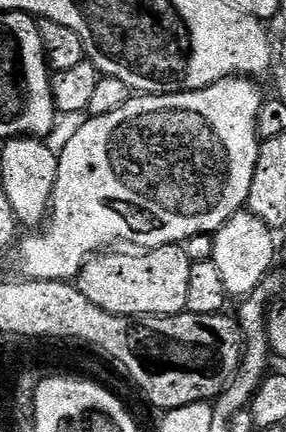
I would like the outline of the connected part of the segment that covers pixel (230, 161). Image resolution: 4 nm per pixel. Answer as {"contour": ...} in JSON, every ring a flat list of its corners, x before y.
{"contour":[[239,75,224,77,205,89,186,91,185,93,154,93,133,96,122,107,100,117,89,116,88,122,69,139,64,150,59,150,58,175,52,192,52,203,43,226,41,237,28,237,20,245,20,269,25,278,34,281,67,281,79,277,80,269,89,257,107,250,115,241,129,241,129,246,156,249,159,245,180,245,194,235,215,234,235,213,247,206,250,195,250,183,254,183,254,171,260,154,260,137,256,134,256,119,260,110,262,94,255,80]]}

